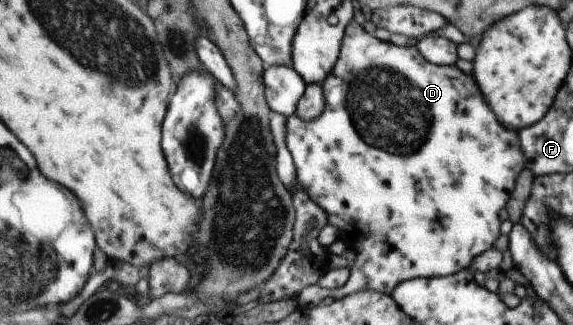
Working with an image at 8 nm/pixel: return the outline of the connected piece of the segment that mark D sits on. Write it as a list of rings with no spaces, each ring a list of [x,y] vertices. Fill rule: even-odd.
[[[356,22],[352,23],[352,27],[348,27],[348,35],[343,36],[344,51],[339,51],[340,63],[335,63],[336,71],[331,71],[328,79],[320,85],[326,100],[323,113],[310,121],[300,119],[294,114],[289,115],[285,121],[284,141],[295,167],[295,179],[299,181],[303,190],[307,191],[312,201],[327,212],[330,225],[337,227],[338,230],[356,229],[358,231],[360,247],[354,249],[356,257],[349,268],[350,277],[347,282],[342,287],[334,287],[334,289],[320,287],[317,284],[312,285],[310,289],[304,287],[300,295],[296,297],[297,306],[301,309],[316,307],[326,297],[337,300],[364,290],[390,296],[399,283],[409,279],[447,276],[468,269],[473,259],[483,254],[486,249],[490,249],[498,237],[498,211],[508,201],[510,191],[514,187],[514,179],[526,163],[522,148],[518,147],[516,133],[504,129],[496,121],[496,117],[492,119],[492,111],[484,103],[480,90],[471,75],[462,72],[455,64],[441,66],[430,63],[424,59],[415,45],[396,46],[389,41],[378,40],[366,33]]]

